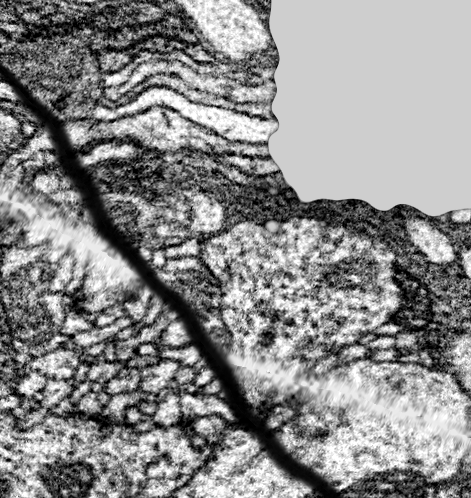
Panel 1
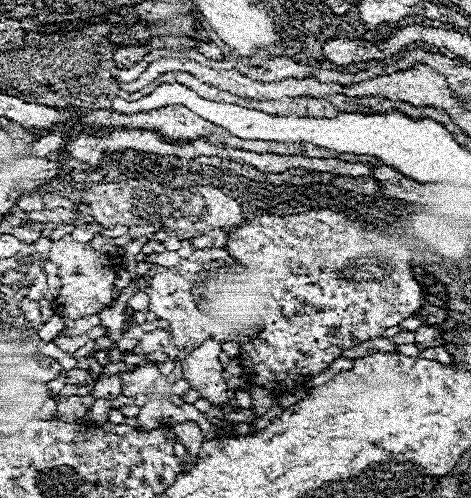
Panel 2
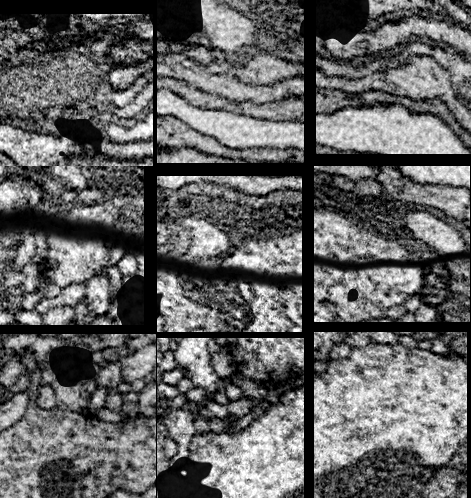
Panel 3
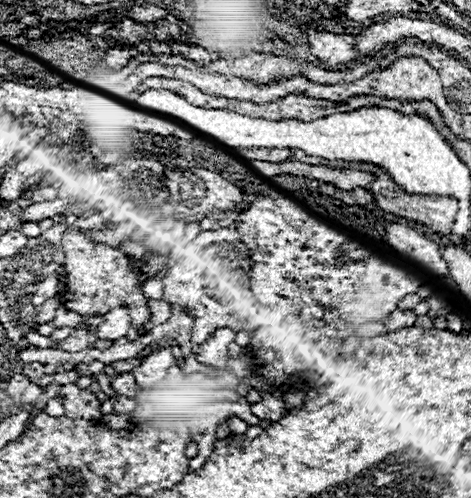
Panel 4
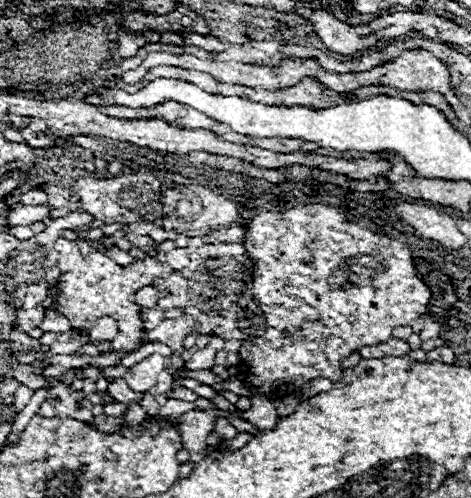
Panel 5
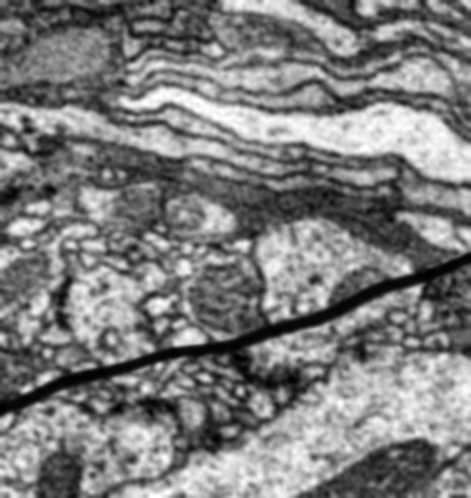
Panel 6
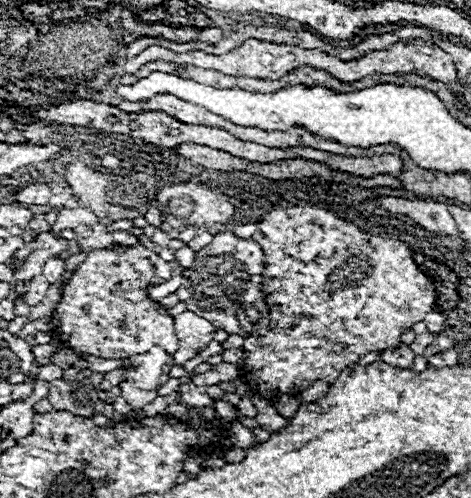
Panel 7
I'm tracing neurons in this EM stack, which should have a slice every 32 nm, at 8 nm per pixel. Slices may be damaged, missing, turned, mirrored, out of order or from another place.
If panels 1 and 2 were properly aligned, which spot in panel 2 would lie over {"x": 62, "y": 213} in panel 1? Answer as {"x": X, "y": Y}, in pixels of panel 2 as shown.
{"x": 49, "y": 231}

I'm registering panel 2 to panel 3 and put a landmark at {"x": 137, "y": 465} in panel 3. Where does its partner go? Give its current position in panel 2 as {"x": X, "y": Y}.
{"x": 138, "y": 474}

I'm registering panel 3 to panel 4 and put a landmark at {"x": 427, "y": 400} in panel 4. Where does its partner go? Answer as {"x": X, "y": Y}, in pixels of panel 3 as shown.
{"x": 420, "y": 408}

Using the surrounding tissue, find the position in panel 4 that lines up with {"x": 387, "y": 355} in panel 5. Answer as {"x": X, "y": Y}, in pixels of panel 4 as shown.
{"x": 393, "y": 330}

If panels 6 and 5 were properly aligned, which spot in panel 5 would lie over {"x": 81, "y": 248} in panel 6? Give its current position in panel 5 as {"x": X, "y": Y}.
{"x": 78, "y": 238}

